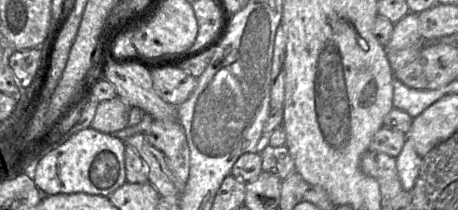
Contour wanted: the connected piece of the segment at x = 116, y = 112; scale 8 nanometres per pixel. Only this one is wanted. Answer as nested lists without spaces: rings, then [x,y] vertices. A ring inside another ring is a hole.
[[[120,97],[98,103],[90,127],[105,134],[114,134],[128,125],[130,106]]]

